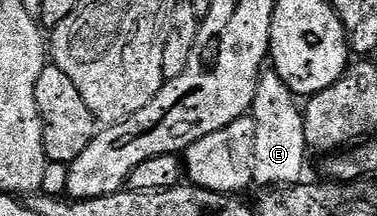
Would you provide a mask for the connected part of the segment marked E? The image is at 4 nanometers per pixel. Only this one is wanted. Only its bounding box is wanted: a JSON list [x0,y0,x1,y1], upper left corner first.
[250,70,309,187]

